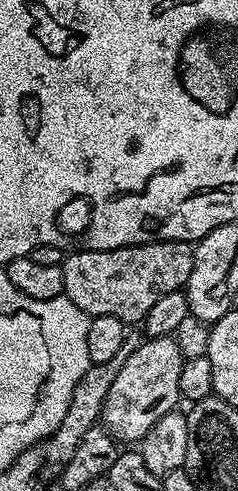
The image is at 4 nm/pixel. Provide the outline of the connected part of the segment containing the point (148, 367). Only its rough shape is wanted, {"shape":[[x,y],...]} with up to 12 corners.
{"shape":[[147,338],[121,364],[102,425],[142,442],[180,405],[184,356]]}

